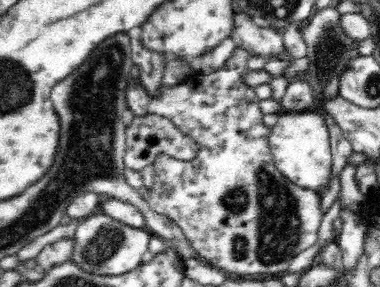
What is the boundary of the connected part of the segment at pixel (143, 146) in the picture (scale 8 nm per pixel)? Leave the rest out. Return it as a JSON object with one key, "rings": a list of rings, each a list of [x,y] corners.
{"rings":[[[147,113],[136,115],[126,127],[127,149],[125,149],[124,164],[133,171],[141,171],[147,165],[154,163],[160,153],[165,153],[176,160],[189,161],[196,156],[198,145],[190,137],[183,135],[168,119]]]}

